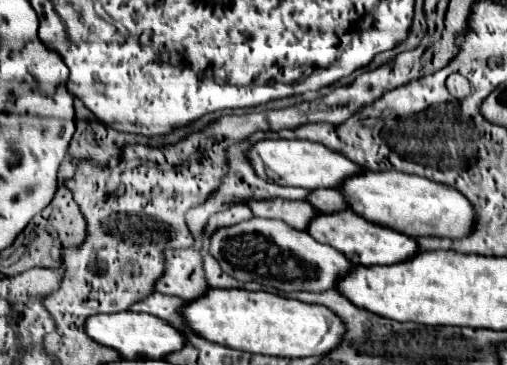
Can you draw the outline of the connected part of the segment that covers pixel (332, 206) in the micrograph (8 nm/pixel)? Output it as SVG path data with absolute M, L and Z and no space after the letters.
M325 188L313 190L307 202L311 202L311 206L315 206L319 212L325 212L325 214L333 214L335 210L347 208L347 202L343 202L343 196L339 194L339 190L325 190Z

